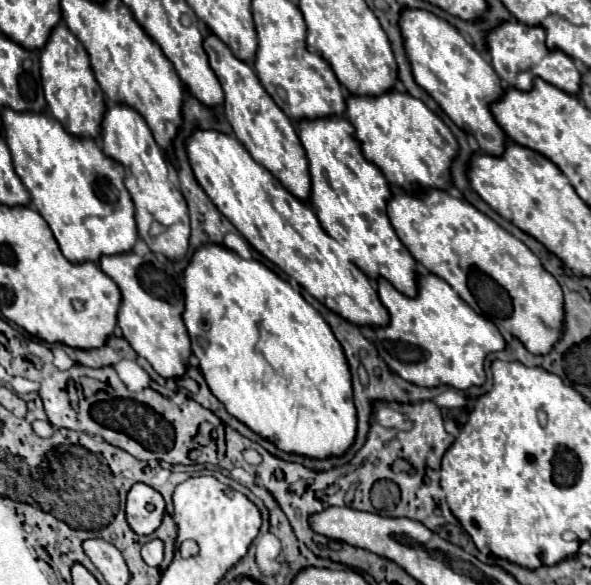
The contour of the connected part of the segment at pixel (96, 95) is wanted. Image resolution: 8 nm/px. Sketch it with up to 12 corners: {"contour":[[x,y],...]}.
{"contour":[[60,22],[40,52],[52,116],[100,136],[106,98],[80,40]]}

